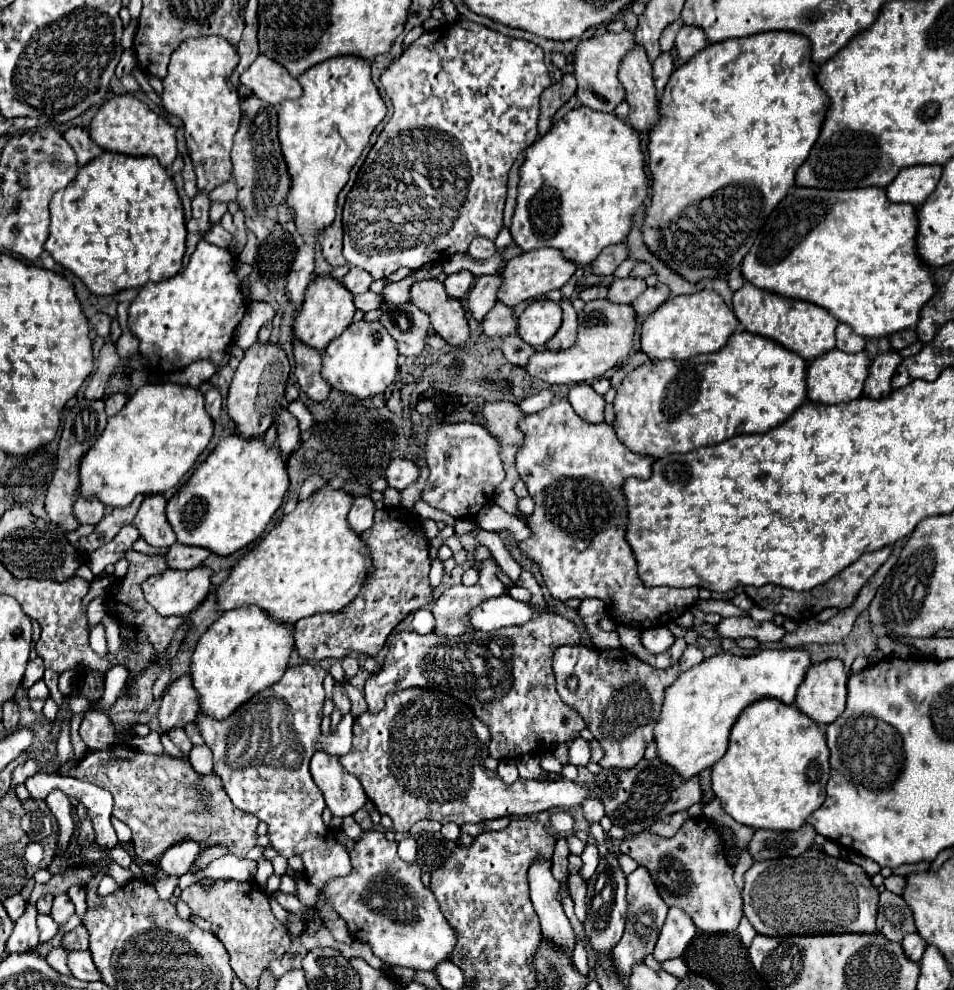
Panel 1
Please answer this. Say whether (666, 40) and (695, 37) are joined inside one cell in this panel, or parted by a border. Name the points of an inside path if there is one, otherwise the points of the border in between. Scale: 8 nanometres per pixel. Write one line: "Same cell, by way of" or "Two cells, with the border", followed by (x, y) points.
Two cells, with the border (675, 49), (676, 36), (678, 35), (680, 28), (682, 28), (682, 26), (685, 25)

